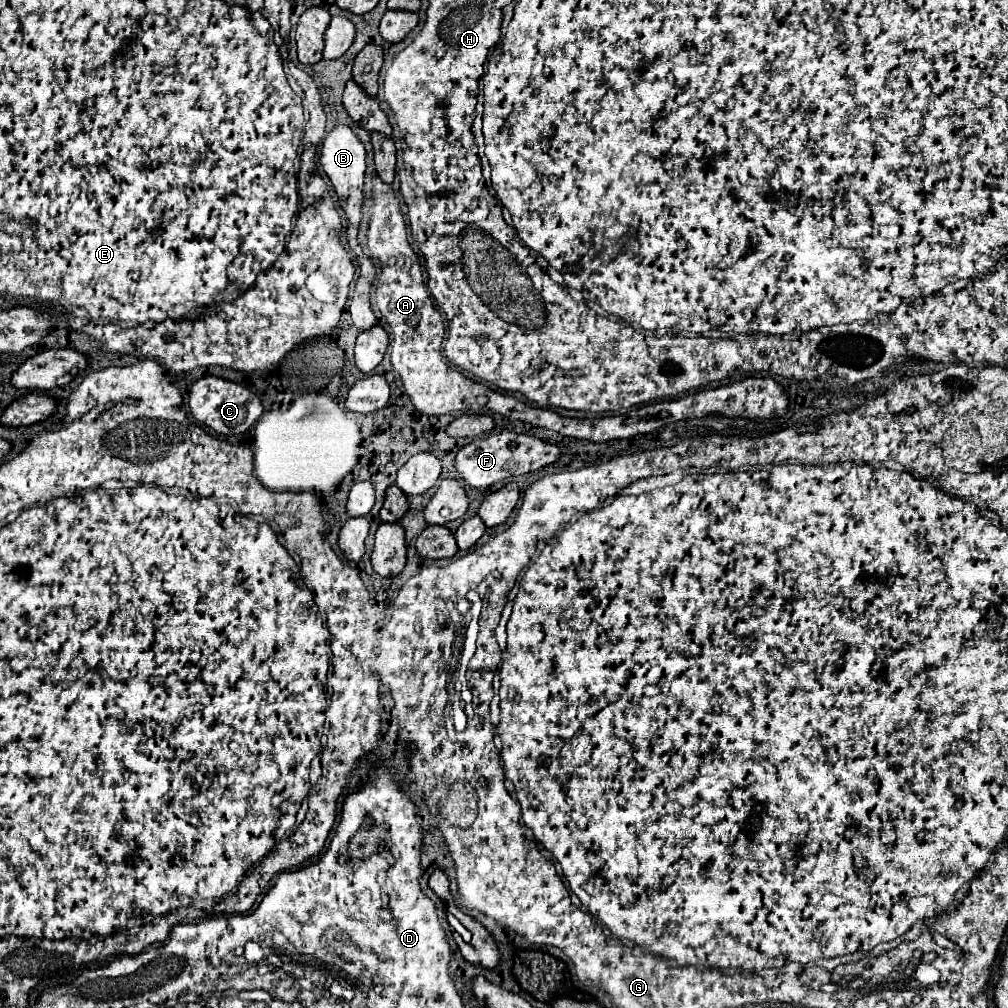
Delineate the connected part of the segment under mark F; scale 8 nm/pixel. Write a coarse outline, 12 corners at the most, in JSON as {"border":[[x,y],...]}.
{"border":[[499,432],[455,458],[459,476],[489,488],[559,460],[559,446]]}

